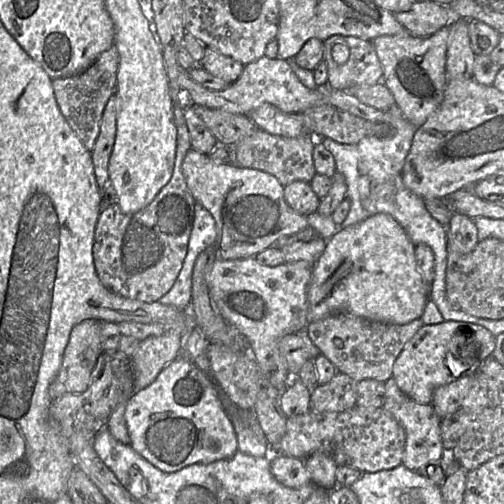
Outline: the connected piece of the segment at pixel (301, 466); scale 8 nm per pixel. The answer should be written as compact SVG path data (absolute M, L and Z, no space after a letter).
M271 451L271 473L282 485L298 489L312 483L305 460L288 457Z

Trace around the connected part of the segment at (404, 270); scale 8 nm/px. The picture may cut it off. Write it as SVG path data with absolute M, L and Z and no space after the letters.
M375 214L350 227L339 227L339 231L327 240L326 249L313 265L307 288L309 322L335 313L348 313L396 325L420 319L429 300L430 288L424 283L417 267L415 248L402 226L389 214Z

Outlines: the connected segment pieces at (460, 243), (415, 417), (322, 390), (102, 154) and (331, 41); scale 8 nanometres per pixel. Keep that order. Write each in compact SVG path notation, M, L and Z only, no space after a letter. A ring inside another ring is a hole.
M459 212L454 213L446 227L447 253L456 251L468 254L478 244L478 231L474 220Z
M391 377L385 382L384 409L388 411L404 428L406 445L402 464L408 469L417 471L428 463L440 462L444 446L441 437L441 418L436 413L432 404L421 404L403 393L396 381Z
M338 372L326 384L311 390L310 410L315 413L343 412L356 406L357 385L354 379Z
M115 93L110 97L100 124L100 132L91 151L98 188L102 191L109 179L108 163L117 131L117 107Z
M333 35L323 41L323 59L328 69L328 86L332 89L346 91L356 85L375 85L383 80L383 69L374 46L370 41L352 36ZM337 44L345 44L350 49L346 63L338 65L332 56Z

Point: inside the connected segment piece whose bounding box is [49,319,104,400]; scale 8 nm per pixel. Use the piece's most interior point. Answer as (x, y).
(83, 348)

